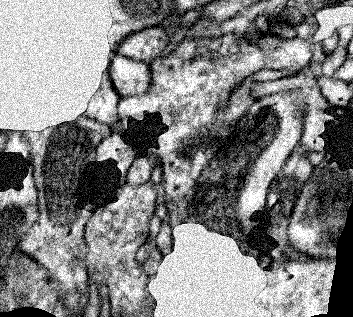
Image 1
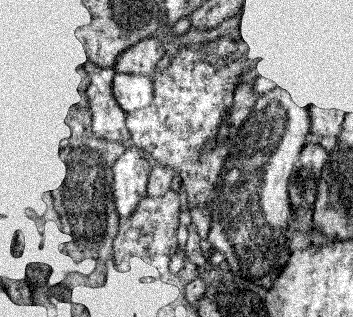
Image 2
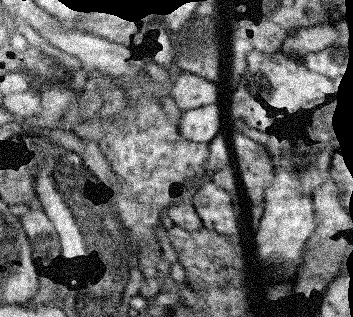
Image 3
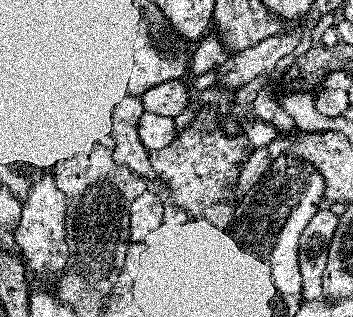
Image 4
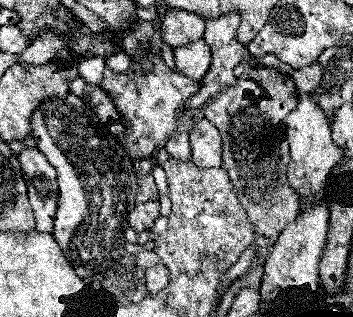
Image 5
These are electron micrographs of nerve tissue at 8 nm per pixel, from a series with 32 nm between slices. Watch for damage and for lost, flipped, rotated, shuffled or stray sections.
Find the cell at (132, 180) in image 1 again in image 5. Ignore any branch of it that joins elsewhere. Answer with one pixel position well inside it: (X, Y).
(179, 147)

